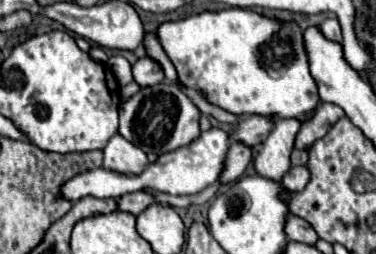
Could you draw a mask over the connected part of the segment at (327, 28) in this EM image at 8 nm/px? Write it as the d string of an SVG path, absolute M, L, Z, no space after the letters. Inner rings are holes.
M328 18L328 20L324 20L322 24L320 24L320 32L324 34L324 38L328 38L328 40L332 40L332 42L340 42L342 40L342 32L340 32L340 24L338 24L338 20L336 18Z

